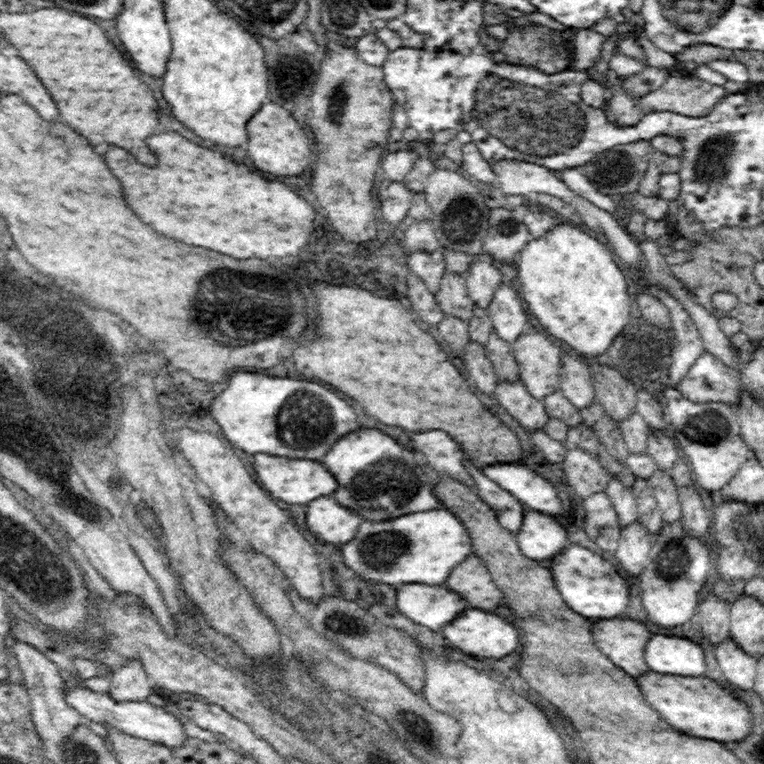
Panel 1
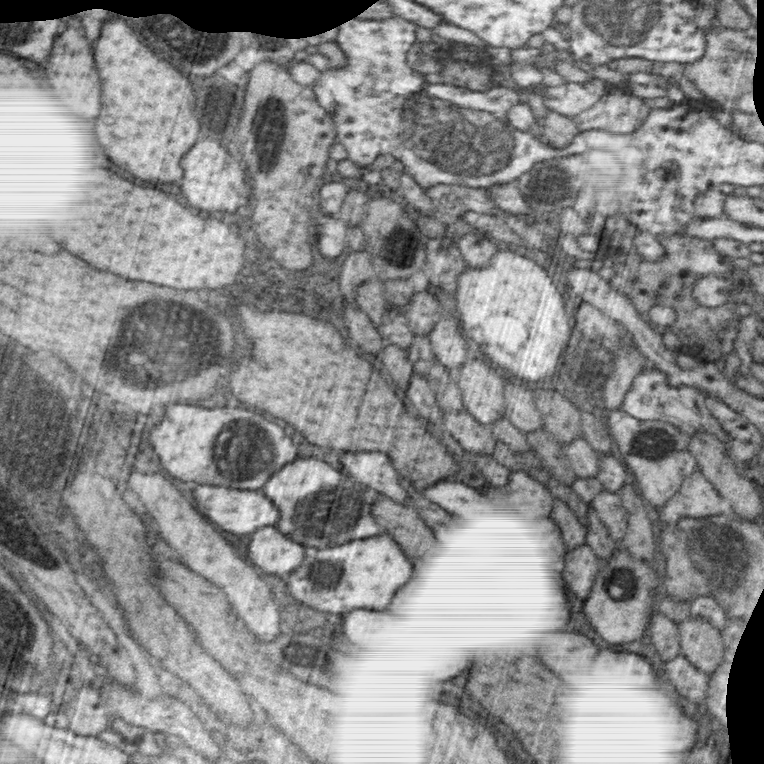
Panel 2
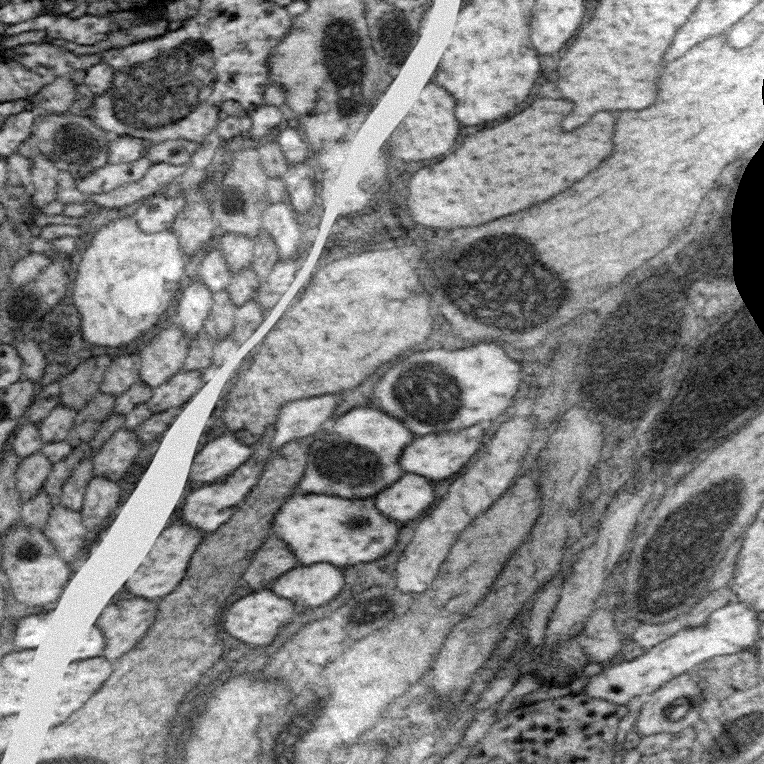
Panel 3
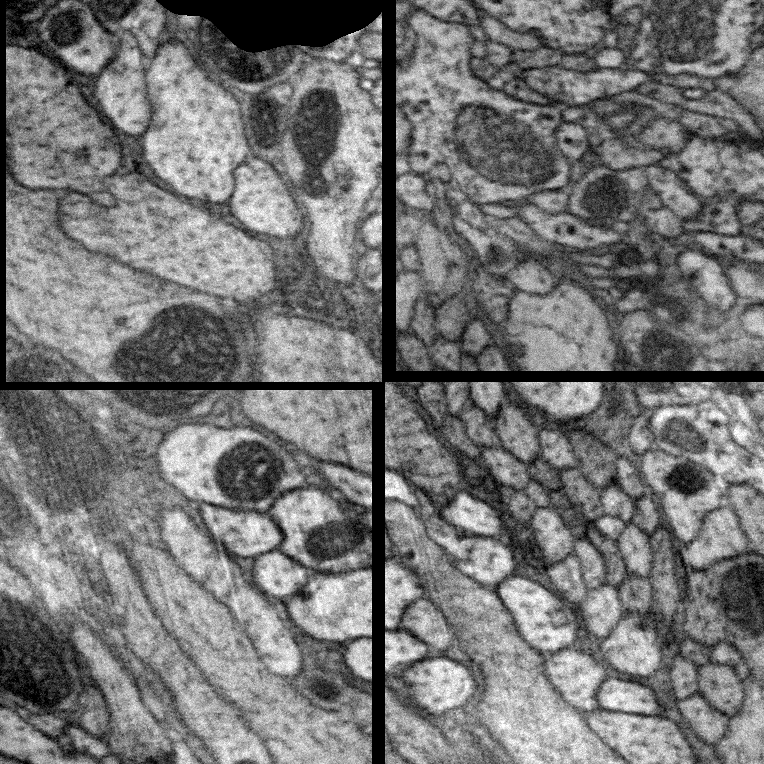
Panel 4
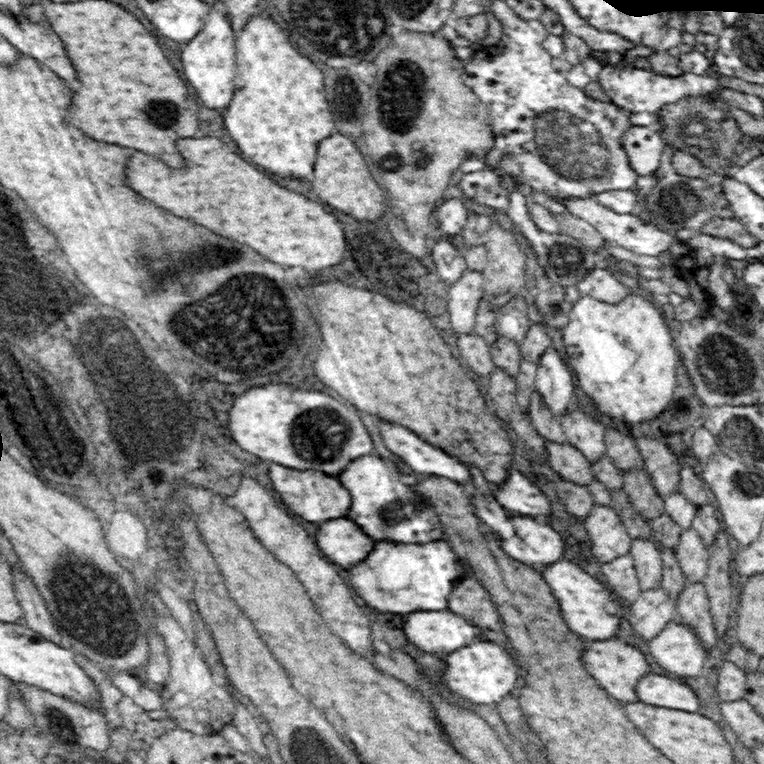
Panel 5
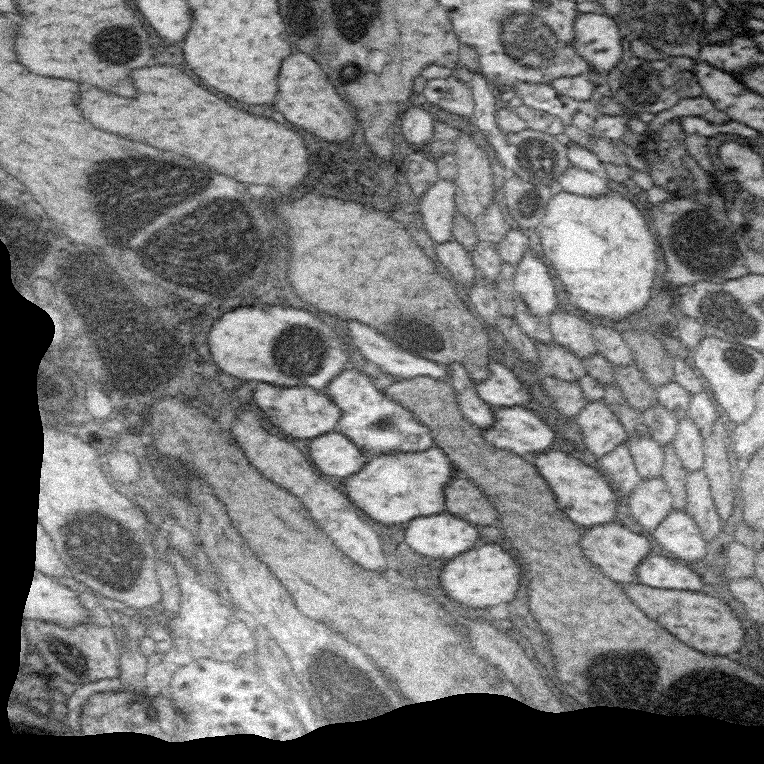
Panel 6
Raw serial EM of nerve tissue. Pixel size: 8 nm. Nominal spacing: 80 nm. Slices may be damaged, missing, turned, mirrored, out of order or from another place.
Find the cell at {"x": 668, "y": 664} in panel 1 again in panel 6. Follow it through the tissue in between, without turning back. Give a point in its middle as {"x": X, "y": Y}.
{"x": 658, "y": 572}

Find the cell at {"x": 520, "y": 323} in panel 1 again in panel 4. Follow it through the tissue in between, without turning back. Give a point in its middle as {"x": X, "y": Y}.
{"x": 486, "y": 390}

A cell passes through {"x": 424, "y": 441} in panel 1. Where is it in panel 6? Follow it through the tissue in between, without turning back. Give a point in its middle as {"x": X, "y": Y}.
{"x": 391, "y": 358}

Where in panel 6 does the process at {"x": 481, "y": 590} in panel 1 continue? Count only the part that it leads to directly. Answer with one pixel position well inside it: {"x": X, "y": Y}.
{"x": 464, "y": 498}

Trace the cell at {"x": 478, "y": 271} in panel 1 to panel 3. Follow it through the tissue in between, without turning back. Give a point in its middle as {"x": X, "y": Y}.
{"x": 214, "y": 272}

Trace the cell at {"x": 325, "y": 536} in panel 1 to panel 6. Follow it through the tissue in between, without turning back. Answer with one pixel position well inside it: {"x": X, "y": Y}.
{"x": 333, "y": 454}

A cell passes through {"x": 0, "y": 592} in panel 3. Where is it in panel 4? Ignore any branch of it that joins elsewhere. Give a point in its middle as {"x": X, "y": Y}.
{"x": 684, "y": 672}

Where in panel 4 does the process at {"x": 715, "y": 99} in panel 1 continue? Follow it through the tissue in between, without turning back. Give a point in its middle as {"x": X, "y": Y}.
{"x": 663, "y": 134}

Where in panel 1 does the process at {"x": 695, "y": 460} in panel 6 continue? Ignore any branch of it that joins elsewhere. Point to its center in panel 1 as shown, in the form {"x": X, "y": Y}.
{"x": 668, "y": 501}

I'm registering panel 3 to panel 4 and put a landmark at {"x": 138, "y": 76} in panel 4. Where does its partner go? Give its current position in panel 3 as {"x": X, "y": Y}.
{"x": 542, "y": 0}

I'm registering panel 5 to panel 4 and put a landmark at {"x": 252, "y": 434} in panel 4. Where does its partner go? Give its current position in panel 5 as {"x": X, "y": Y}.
{"x": 333, "y": 399}

